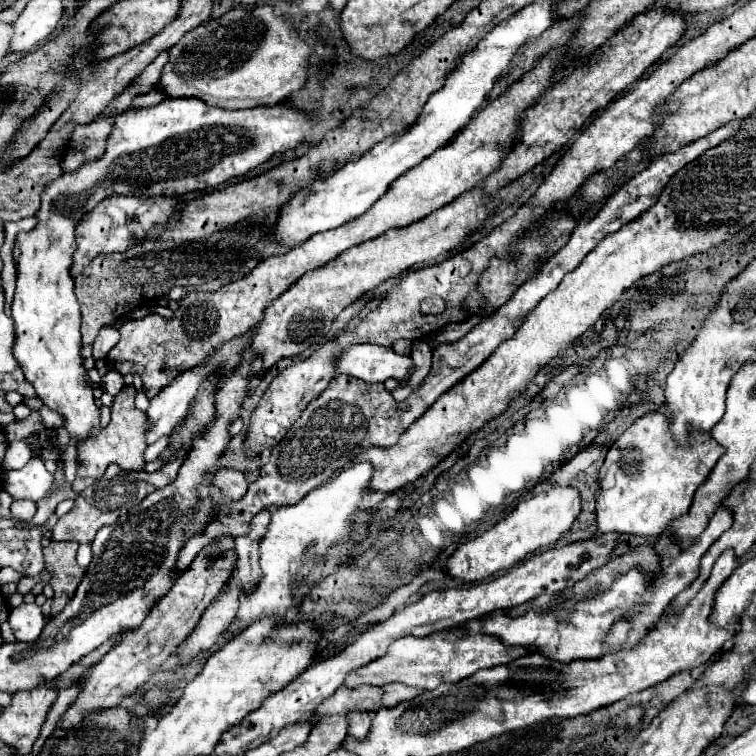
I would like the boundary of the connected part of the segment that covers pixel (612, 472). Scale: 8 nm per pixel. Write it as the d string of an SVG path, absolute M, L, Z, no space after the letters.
M652 411L636 419L610 447L604 465L600 467L596 513L602 533L618 531L626 535L656 537L670 521L686 515L696 489L706 481L722 457L720 447L710 431L690 429L690 441L678 445L668 431L668 415Z

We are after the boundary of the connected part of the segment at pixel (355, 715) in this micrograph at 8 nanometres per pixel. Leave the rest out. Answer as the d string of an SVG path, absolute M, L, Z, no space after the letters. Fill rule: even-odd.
M352 711L350 715L346 715L348 719L348 733L356 739L364 739L370 731L370 715L366 715L364 711Z

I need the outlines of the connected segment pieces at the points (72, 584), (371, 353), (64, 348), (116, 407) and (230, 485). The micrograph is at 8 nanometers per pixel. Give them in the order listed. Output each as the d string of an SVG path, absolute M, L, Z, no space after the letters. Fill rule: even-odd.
M66 541L66 543L54 543L44 547L44 557L46 557L46 567L44 571L50 573L48 585L54 589L54 603L48 619L58 615L66 603L74 597L78 583L84 577L84 569L76 563L76 551L78 543Z
M374 343L350 345L336 359L336 373L344 373L366 383L384 383L390 377L404 379L412 371L412 357L398 355L390 347Z
M194 97L190 99L164 99L162 103L154 105L154 107L144 107L144 109L128 109L120 115L116 115L114 119L114 127L112 127L112 133L108 135L106 139L106 151L102 157L82 165L80 169L72 171L72 173L62 173L54 183L48 183L48 187L44 187L44 193L42 193L42 205L38 209L38 223L32 231L28 233L20 233L16 237L16 243L14 243L14 263L16 263L16 273L18 273L18 285L16 285L16 293L14 293L14 301L12 301L12 319L14 319L14 357L16 361L20 363L26 379L34 385L38 397L44 401L46 407L58 411L62 417L64 417L64 427L70 431L70 435L78 435L78 437L86 437L90 433L90 429L94 425L98 425L100 421L100 411L94 403L94 395L92 395L92 389L86 385L84 381L84 375L86 375L86 369L82 367L82 357L80 357L80 347L82 347L82 341L80 341L80 321L82 321L82 313L80 313L80 305L76 301L76 295L74 295L74 279L70 275L70 267L72 267L72 255L76 251L76 239L74 239L74 227L76 223L80 221L80 217L84 217L86 213L90 213L100 201L104 201L106 197L112 197L112 195L164 195L164 197L182 197L190 191L204 191L204 189L212 189L212 187L218 187L222 183L226 183L228 179L232 177L240 177L248 171L252 171L254 167L258 167L260 163L266 163L274 153L282 153L282 151L288 151L288 149L294 149L296 145L300 145L304 139L312 137L312 125L310 125L310 117L304 115L304 113L298 113L296 109L288 107L288 105L274 105L274 107L254 107L254 109L246 109L246 111L230 111L230 109L222 109L222 107L210 107Z
M124 387L116 397L110 407L112 421L102 433L98 433L92 439L86 439L76 445L78 449L78 477L92 477L100 479L104 471L116 463L124 471L140 471L144 467L144 451L146 451L146 441L142 439L142 431L146 431L146 413L134 409L134 387Z
M218 469L214 473L210 485L218 487L230 499L240 499L246 493L246 489L248 489L244 473L234 471L234 469Z

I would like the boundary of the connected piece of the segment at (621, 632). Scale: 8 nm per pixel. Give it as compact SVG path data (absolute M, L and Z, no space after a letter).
M618 621L614 627L612 627L612 631L610 631L610 635L608 635L608 643L614 647L614 649L620 649L620 645L626 641L626 633L630 631L630 623L626 623L626 621Z

